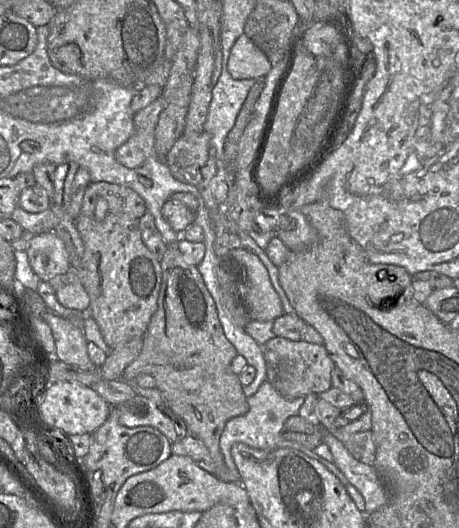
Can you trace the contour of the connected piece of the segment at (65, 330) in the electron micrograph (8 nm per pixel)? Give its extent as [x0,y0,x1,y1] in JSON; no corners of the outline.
[42,308,97,370]

